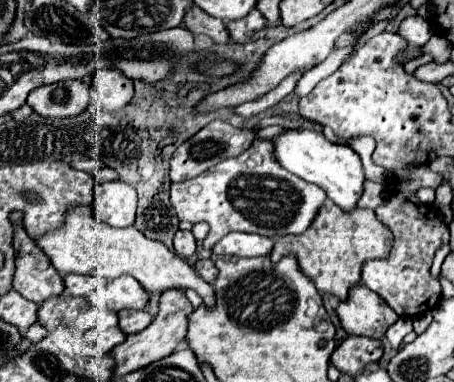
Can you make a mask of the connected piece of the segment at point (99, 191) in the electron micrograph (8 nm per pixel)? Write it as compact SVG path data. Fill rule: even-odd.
M123 180L101 182L95 186L91 208L95 218L109 226L131 226L135 222L137 192Z

